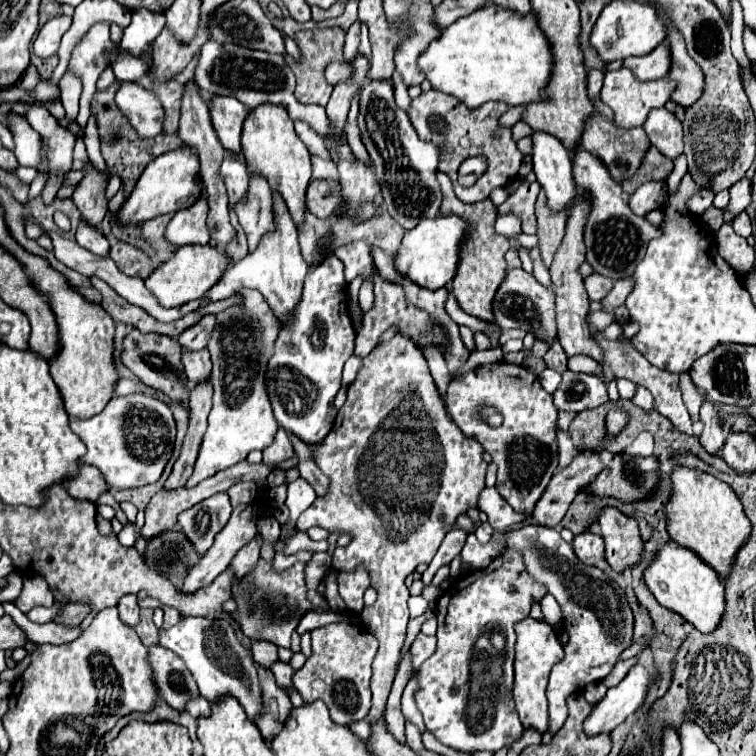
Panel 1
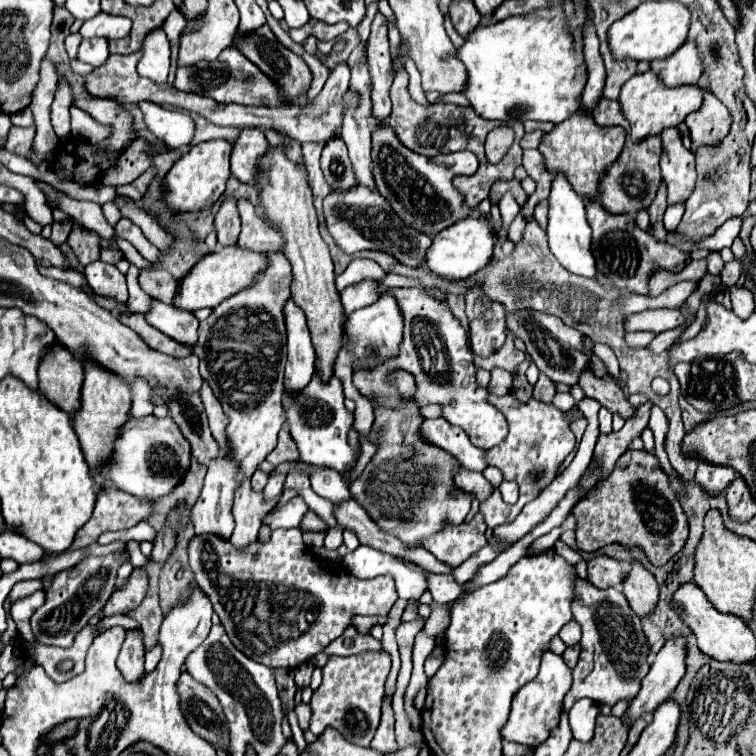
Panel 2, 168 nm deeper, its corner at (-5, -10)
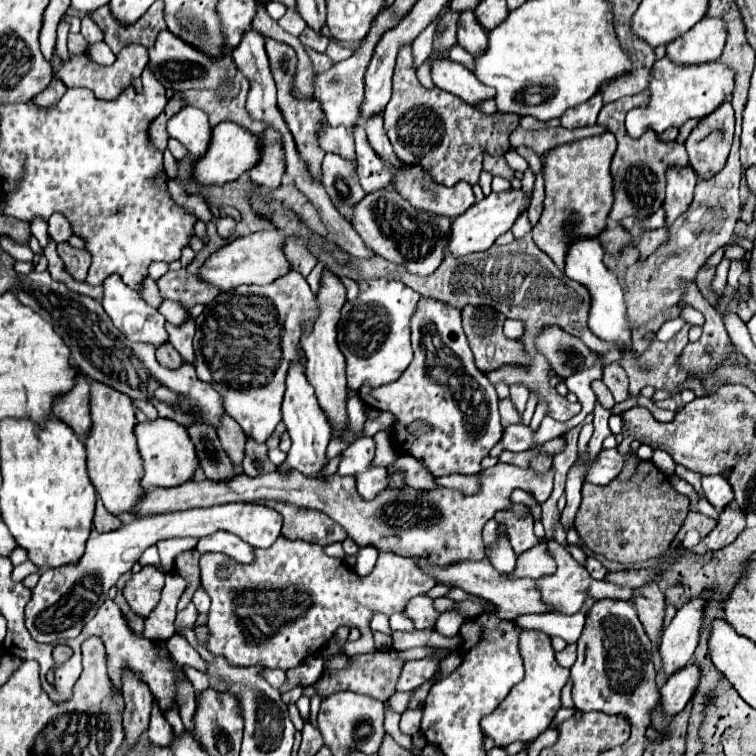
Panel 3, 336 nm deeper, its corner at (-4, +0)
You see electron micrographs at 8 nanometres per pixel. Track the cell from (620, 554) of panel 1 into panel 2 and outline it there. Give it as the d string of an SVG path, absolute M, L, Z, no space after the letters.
M637 560L631 562L631 570L627 572L621 590L629 606L639 616L647 616L655 608L655 602L659 598L659 584L655 576L649 570L645 570L645 566Z

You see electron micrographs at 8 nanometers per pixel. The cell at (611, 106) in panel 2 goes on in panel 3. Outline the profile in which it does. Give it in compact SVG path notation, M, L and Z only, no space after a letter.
M646 90L640 92L640 94L634 94L634 96L620 98L620 100L612 102L612 104L606 104L600 110L600 116L598 116L598 124L604 124L618 140L618 150L616 150L616 154L612 158L614 206L612 206L610 216L608 216L608 222L616 222L618 224L622 218L628 218L628 216L646 218L646 216L654 214L664 204L666 170L668 168L684 168L684 166L688 166L688 154L686 154L686 148L682 144L658 142L656 132L644 134L640 140L632 140L626 134L624 116L634 106L646 106L646 98L650 98L650 94L646 94Z

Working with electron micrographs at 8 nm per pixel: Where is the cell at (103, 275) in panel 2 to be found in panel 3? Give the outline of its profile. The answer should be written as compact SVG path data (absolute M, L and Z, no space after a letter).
M116 274L104 280L104 300L102 300L102 306L104 306L106 314L112 318L114 326L122 334L126 334L126 338L130 342L146 342L146 344L152 344L156 348L164 346L168 342L168 334L166 334L166 328L164 328L164 322L166 322L164 316L156 308L148 306L144 302L144 298L138 292L134 292L132 288L128 288L122 282L122 278L118 278Z

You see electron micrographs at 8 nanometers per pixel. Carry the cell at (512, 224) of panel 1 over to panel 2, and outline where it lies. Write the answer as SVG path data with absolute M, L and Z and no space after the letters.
M505 194L505 196L501 198L501 202L499 202L499 210L501 210L501 216L503 216L503 226L509 228L511 222L515 220L515 216L519 214L521 206L515 202L515 198L513 198L511 194Z

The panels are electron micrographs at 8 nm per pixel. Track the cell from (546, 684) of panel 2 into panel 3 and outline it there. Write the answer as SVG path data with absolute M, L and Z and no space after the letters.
M524 630L518 648L526 668L524 680L518 686L514 686L510 694L504 698L504 702L480 722L484 736L492 738L498 748L506 748L516 740L522 740L522 742L536 740L550 726L554 714L558 712L560 690L570 678L570 670L558 666L554 658L554 648L550 644L550 636L544 634L542 630Z

